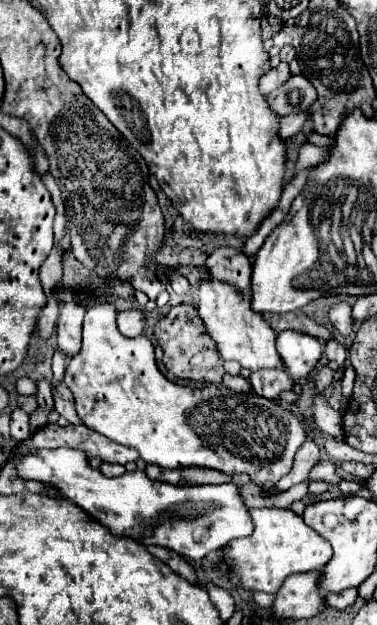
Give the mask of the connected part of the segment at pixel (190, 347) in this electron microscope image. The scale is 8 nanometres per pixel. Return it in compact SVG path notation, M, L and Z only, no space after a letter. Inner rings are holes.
M177 305L167 313L165 319L155 325L155 337L163 349L163 365L175 377L193 381L221 381L223 361L219 361L213 349L213 341L207 337L199 319L201 317L197 315L197 309L191 305Z

